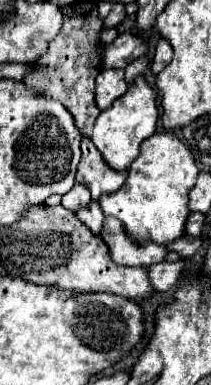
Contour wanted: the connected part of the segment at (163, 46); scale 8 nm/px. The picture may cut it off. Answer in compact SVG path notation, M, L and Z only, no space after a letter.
M159 39L157 43L157 49L155 49L155 57L153 57L153 63L151 63L151 71L153 73L159 73L173 57L173 49L171 49L171 43L167 39Z

